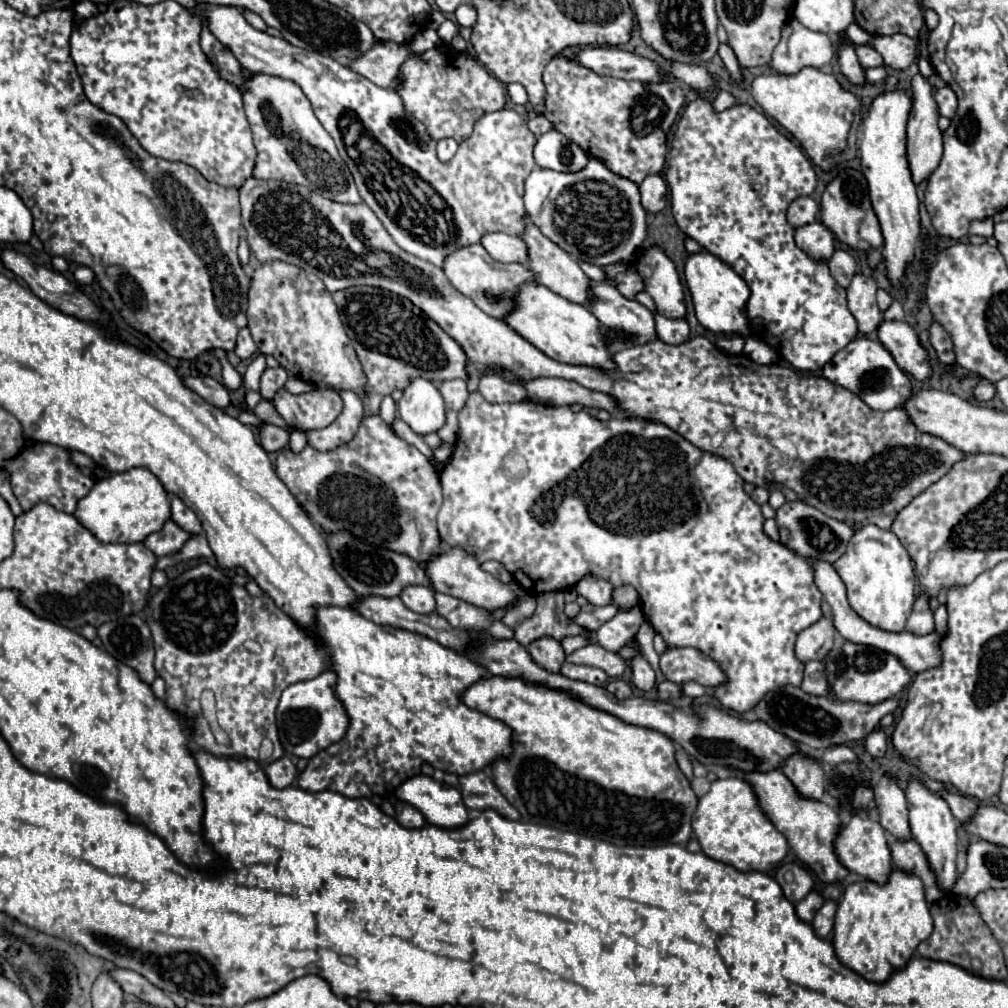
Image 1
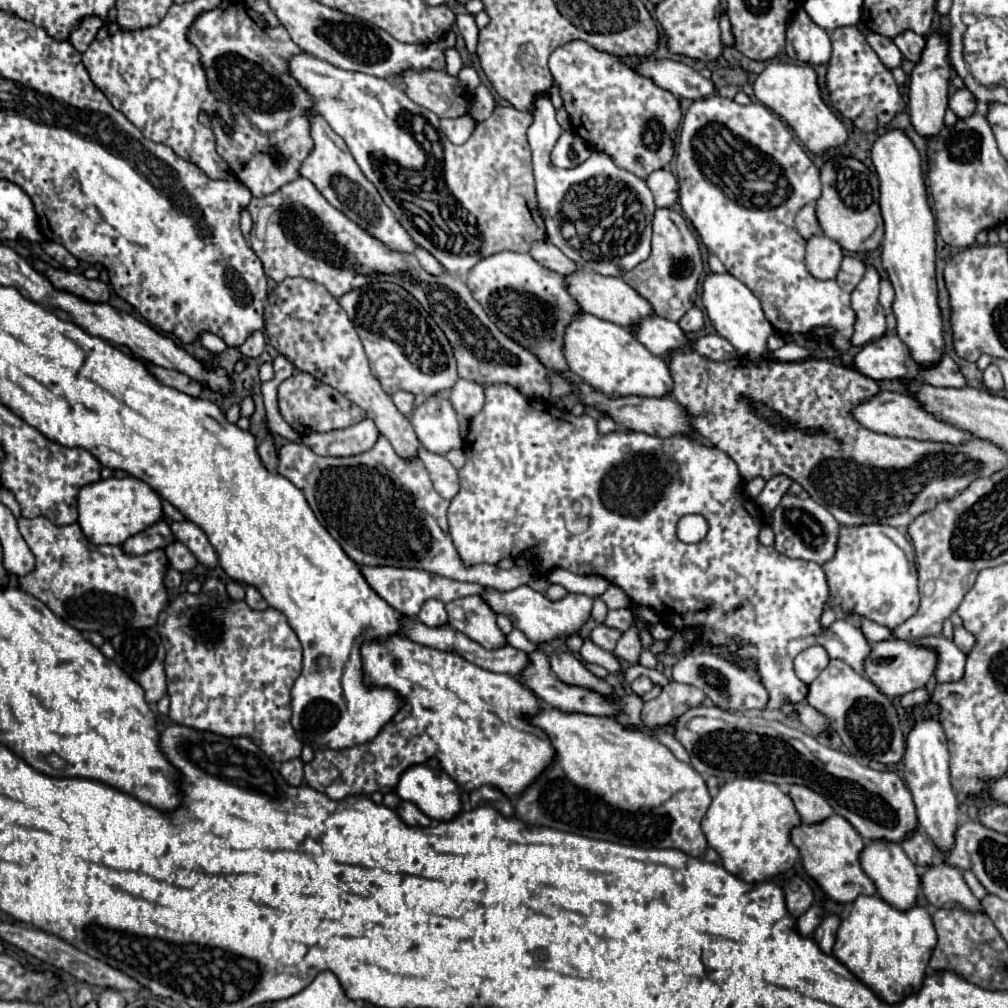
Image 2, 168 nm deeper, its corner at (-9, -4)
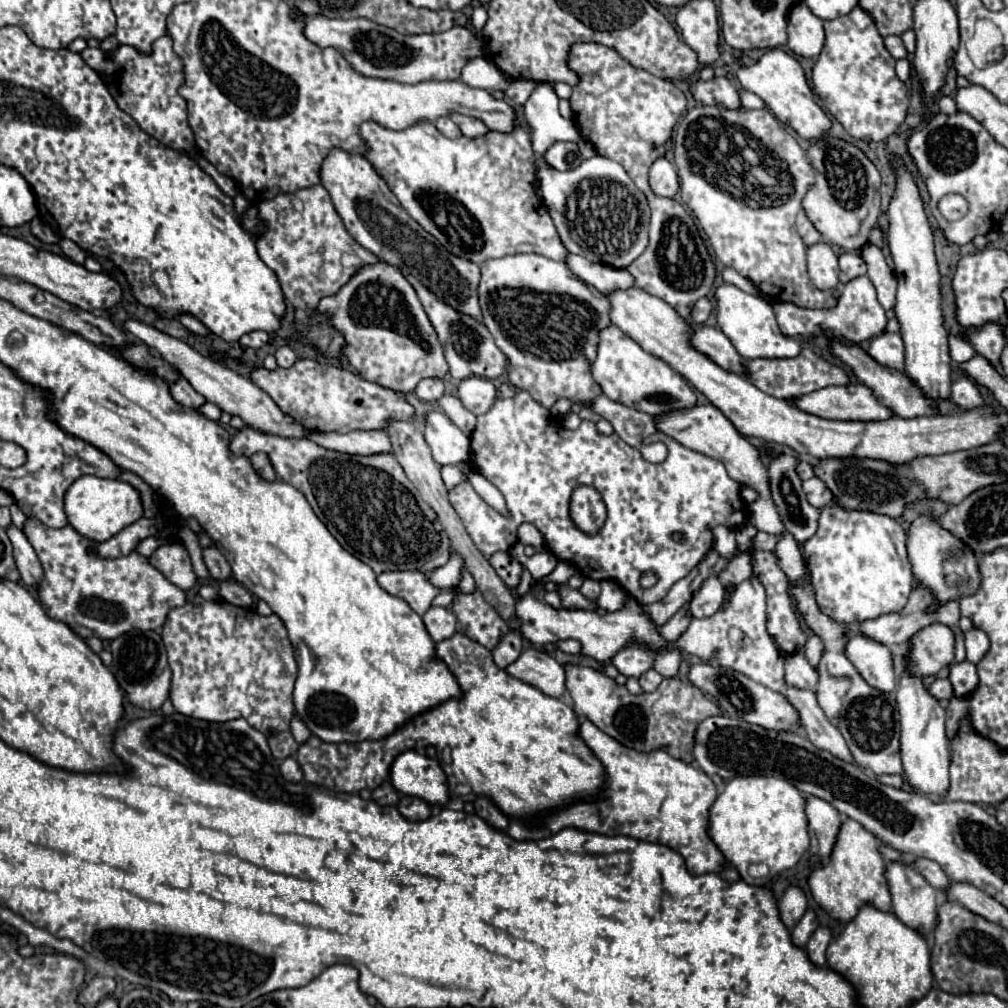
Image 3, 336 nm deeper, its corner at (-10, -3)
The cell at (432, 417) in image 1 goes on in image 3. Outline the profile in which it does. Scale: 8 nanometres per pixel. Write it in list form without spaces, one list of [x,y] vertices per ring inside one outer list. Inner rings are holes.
[[[428,413],[424,437],[438,465],[468,463],[472,457],[470,437],[466,437],[444,413]]]

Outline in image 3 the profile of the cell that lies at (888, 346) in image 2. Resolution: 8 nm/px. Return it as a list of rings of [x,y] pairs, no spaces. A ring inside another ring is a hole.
[[[880,333],[870,341],[868,355],[872,355],[880,365],[892,367],[896,371],[904,371],[904,343],[900,333]]]

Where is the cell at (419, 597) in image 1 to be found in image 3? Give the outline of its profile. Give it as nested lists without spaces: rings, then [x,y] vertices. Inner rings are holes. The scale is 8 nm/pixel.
[[[430,607],[426,613],[424,613],[424,625],[430,633],[430,637],[440,643],[444,639],[450,639],[454,633],[456,633],[456,617],[450,609],[444,609],[444,607]]]

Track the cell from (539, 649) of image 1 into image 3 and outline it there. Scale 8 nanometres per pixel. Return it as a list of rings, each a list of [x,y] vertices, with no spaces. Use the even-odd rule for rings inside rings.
[[[566,665],[566,689],[574,701],[574,709],[580,717],[592,721],[600,731],[614,737],[628,749],[636,749],[640,753],[666,751],[668,755],[682,759],[684,763],[692,763],[692,747],[694,733],[698,723],[708,717],[722,715],[720,707],[706,697],[698,687],[686,683],[678,677],[664,679],[660,687],[652,693],[632,695],[624,685],[616,685],[614,679],[598,673],[590,667]]]

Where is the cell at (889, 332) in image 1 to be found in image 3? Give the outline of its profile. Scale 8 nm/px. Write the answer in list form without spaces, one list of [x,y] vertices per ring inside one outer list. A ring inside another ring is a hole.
[[[954,369],[952,377],[952,401],[960,411],[970,411],[984,405],[984,397],[980,395],[978,387],[960,371]]]

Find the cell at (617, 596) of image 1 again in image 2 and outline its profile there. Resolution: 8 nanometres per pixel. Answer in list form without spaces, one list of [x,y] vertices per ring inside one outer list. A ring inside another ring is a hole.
[[[609,586],[609,590],[601,596],[601,600],[607,604],[607,608],[631,608],[631,600],[619,586]]]

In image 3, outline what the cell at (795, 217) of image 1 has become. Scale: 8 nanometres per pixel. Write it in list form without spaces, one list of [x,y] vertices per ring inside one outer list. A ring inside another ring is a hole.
[[[804,211],[798,213],[798,217],[796,217],[796,227],[798,227],[798,233],[800,233],[802,241],[804,241],[808,247],[822,241],[822,235],[816,231],[816,227],[812,225],[812,221],[806,217]]]

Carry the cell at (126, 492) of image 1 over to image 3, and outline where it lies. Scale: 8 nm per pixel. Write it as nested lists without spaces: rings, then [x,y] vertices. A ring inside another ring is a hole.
[[[82,475],[68,487],[64,495],[64,511],[68,523],[90,541],[108,541],[118,529],[124,529],[142,517],[140,495],[132,485],[120,479],[102,479],[96,475]]]

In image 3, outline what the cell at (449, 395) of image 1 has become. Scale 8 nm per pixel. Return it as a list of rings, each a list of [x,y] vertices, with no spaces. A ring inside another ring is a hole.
[[[474,375],[474,377],[460,381],[458,385],[458,397],[462,399],[464,407],[470,409],[474,415],[486,413],[494,405],[496,395],[498,395],[498,389],[494,387],[492,381],[484,377]]]

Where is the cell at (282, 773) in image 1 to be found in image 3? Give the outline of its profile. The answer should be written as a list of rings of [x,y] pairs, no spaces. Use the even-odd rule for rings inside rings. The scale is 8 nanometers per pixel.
[[[288,757],[288,759],[282,761],[280,773],[282,773],[282,777],[284,777],[286,781],[292,781],[292,783],[302,781],[302,771],[300,771],[300,765],[296,763],[294,757]]]

